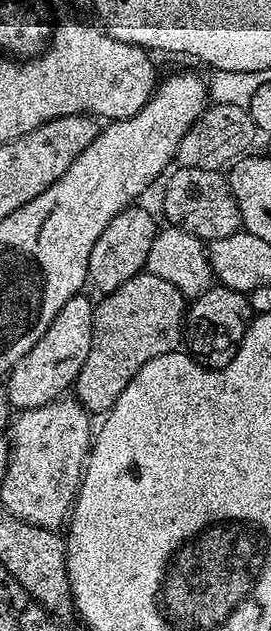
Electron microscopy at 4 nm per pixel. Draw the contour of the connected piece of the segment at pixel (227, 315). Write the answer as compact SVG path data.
M212 285L205 293L198 294L185 310L185 330L189 338L195 341L194 353L207 354L205 362L210 369L224 370L235 359L252 317L251 299L244 291Z

